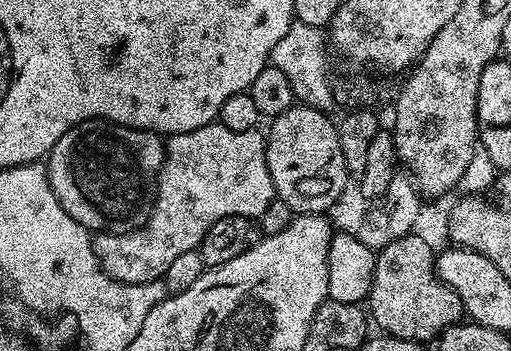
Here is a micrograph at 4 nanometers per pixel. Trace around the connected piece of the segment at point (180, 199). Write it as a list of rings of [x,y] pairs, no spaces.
[[[218,120],[197,128],[191,134],[172,134],[165,142],[163,168],[159,171],[157,189],[153,194],[153,209],[146,224],[137,230],[103,232],[94,239],[97,261],[104,272],[118,282],[141,284],[160,281],[169,272],[169,264],[184,252],[198,250],[205,232],[225,216],[245,216],[258,219],[277,195],[267,163],[267,143],[258,129],[233,132]]]

